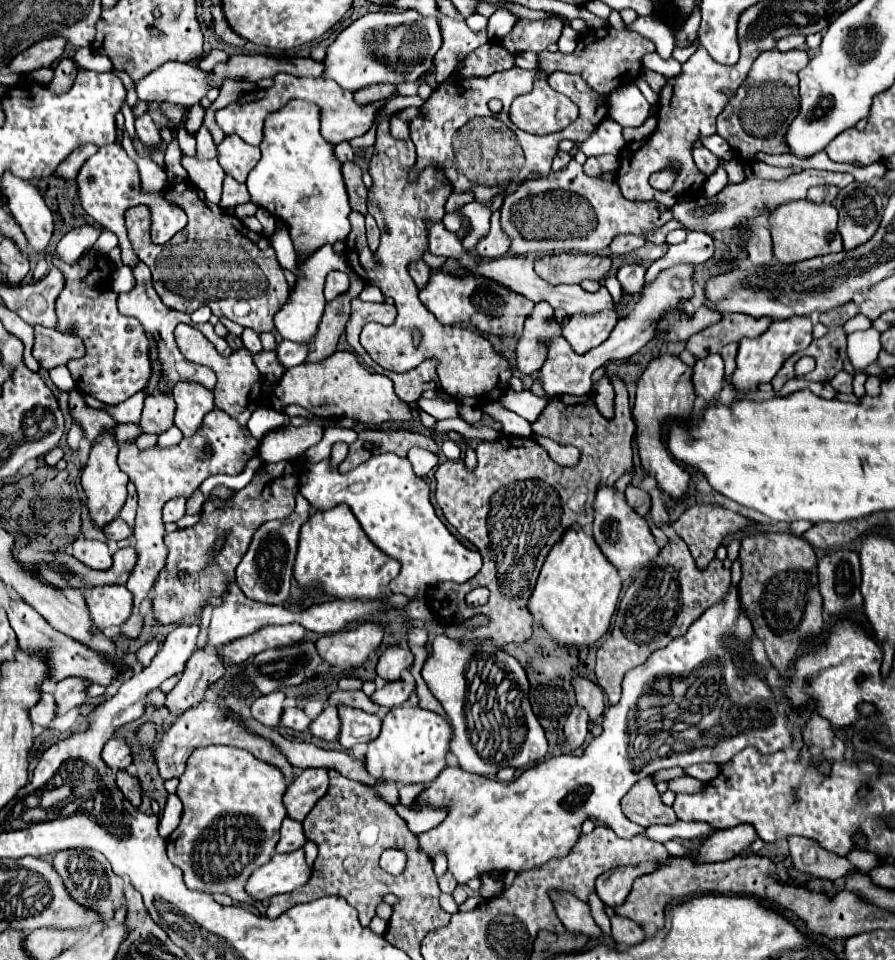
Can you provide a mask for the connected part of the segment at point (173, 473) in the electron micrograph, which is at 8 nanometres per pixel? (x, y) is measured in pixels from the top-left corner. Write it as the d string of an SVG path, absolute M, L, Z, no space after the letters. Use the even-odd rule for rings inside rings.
M212 409L202 425L198 427L196 435L184 437L178 445L174 447L148 447L148 449L138 449L134 441L126 441L120 445L118 451L118 465L124 473L130 475L130 479L136 485L138 491L138 513L136 513L136 523L134 523L134 537L136 537L136 551L138 551L138 563L126 583L128 591L134 595L134 611L130 619L120 627L120 635L126 639L138 639L144 627L144 617L140 615L140 603L148 597L156 583L156 575L162 571L168 555L168 547L164 543L164 521L162 521L162 507L168 499L188 493L204 479L210 475L220 475L220 473L240 473L242 465L254 455L256 451L256 439L250 435L248 427L240 425L236 419L226 415L220 409Z

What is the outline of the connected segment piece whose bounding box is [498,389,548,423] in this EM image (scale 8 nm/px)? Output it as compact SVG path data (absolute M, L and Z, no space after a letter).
M508 389L498 401L500 401L502 407L506 407L508 411L518 413L520 417L524 417L530 423L534 423L538 419L538 415L544 411L544 407L548 405L548 401L544 397L532 395L530 391L516 393L512 389Z

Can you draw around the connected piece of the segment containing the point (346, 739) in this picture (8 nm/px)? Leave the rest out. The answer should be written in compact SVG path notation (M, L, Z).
M338 707L338 709L340 709L340 721L342 721L338 741L344 749L352 749L356 743L368 743L378 737L380 725L382 725L378 715L352 709L352 707Z

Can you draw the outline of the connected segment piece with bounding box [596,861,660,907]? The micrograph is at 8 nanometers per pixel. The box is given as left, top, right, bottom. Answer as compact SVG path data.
M658 861L640 863L636 867L634 865L616 867L604 875L600 875L600 879L596 879L596 893L604 901L604 905L608 905L608 907L622 905L630 893L632 881L640 875L648 875L648 873L656 871L658 867L660 867Z

